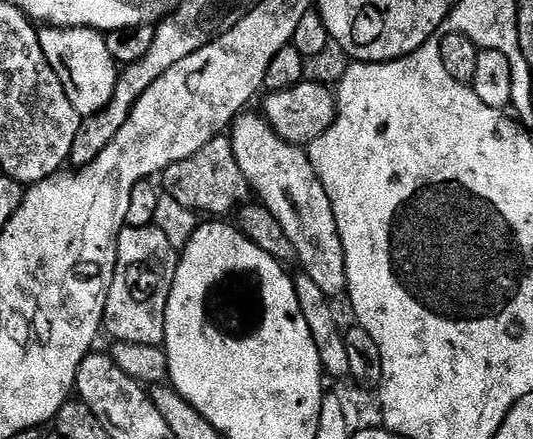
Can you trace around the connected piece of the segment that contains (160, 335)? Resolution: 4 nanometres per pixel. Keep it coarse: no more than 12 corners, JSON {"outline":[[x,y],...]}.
{"outline":[[126,226],[104,333],[165,340],[179,251],[157,226]]}

